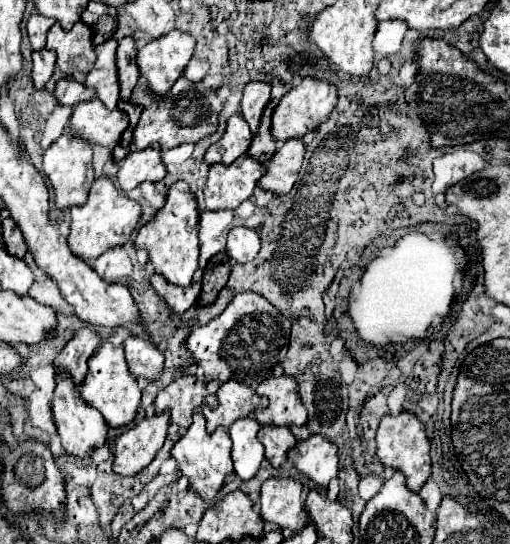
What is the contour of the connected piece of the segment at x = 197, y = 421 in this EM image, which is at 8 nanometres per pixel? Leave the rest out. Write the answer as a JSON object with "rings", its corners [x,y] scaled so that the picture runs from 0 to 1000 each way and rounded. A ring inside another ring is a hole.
{"rings":[[[394,759],[378,763],[378,778],[367,789],[367,800],[351,807],[339,825],[335,840],[347,847],[347,862],[355,873],[371,877],[371,899],[378,899],[398,921],[418,921],[429,899],[441,888],[441,877],[457,869],[453,855],[453,811],[445,789],[422,789],[414,800],[402,792],[402,767]]]}

